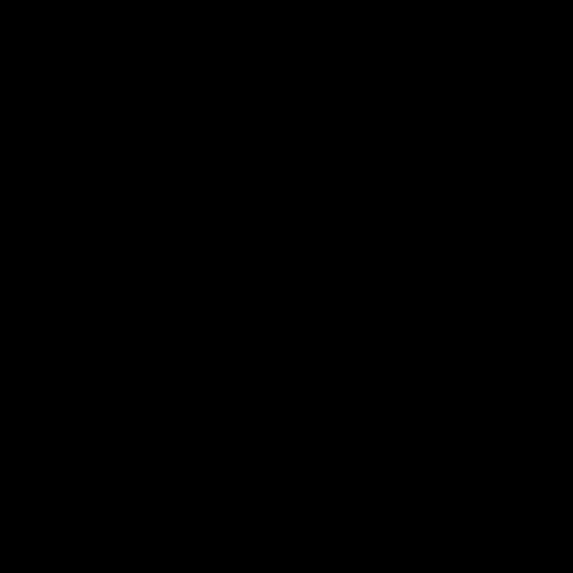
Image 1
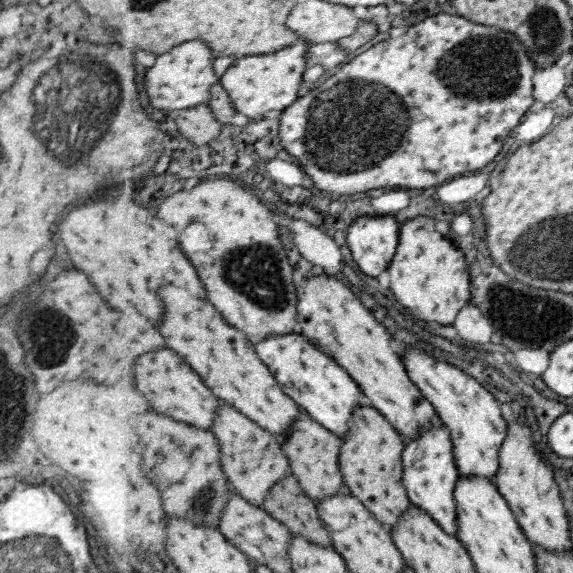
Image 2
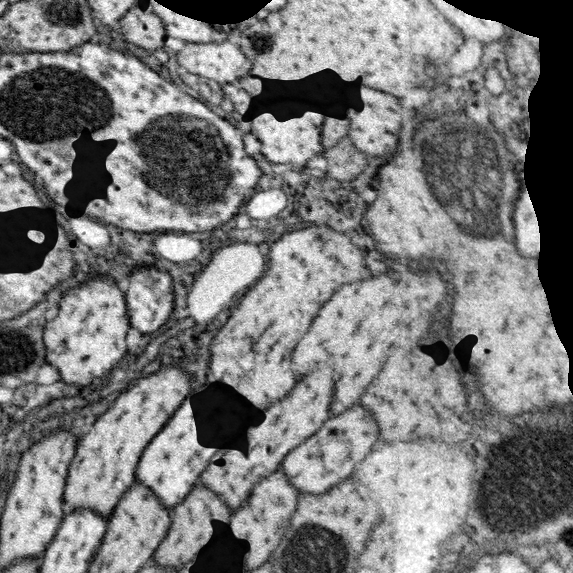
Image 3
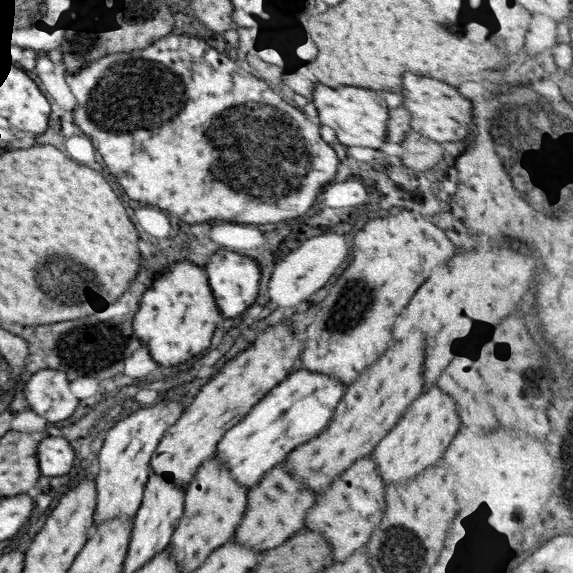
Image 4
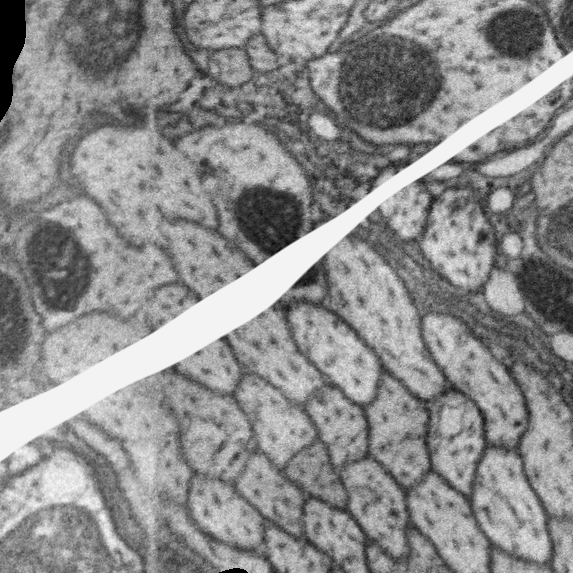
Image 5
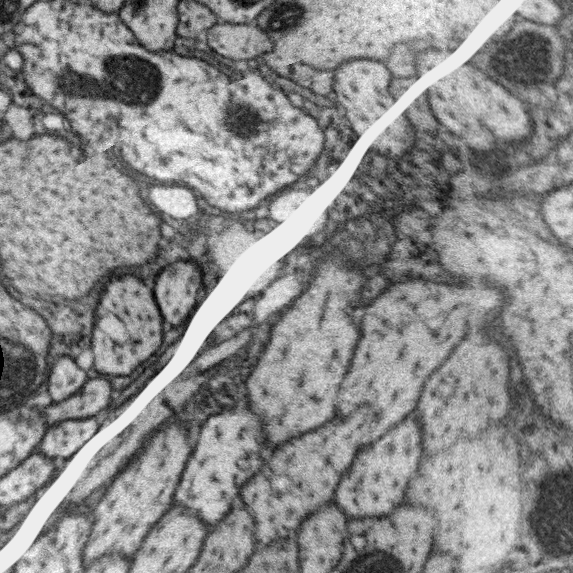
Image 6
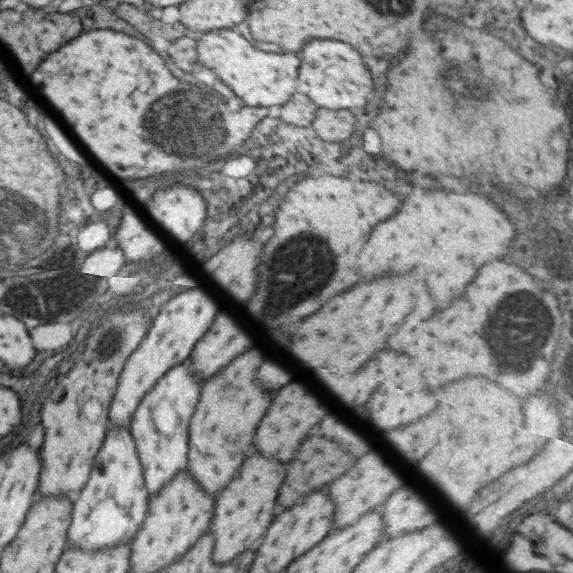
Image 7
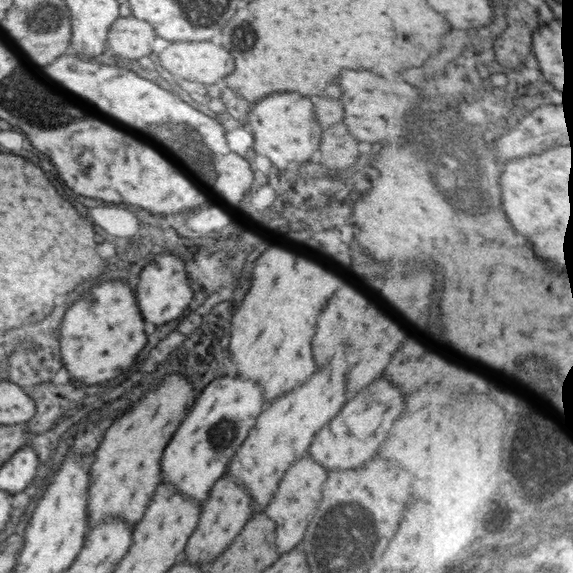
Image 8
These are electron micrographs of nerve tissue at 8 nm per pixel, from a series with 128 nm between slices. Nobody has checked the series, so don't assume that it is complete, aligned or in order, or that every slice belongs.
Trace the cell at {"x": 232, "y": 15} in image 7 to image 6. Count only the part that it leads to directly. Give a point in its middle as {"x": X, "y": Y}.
{"x": 240, "y": 42}

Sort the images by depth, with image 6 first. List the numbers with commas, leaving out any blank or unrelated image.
6, 8, 3, 4, 2, 5, 7

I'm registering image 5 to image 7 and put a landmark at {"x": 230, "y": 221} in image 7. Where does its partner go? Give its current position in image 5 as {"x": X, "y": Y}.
{"x": 343, "y": 181}

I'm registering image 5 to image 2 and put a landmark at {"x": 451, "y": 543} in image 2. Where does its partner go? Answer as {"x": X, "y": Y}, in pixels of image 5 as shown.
{"x": 477, "y": 532}

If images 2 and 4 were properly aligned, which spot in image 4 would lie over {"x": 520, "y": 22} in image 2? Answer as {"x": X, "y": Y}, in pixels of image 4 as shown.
{"x": 98, "y": 50}

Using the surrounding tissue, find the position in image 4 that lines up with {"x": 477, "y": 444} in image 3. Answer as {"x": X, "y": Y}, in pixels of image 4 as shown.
{"x": 546, "y": 443}

